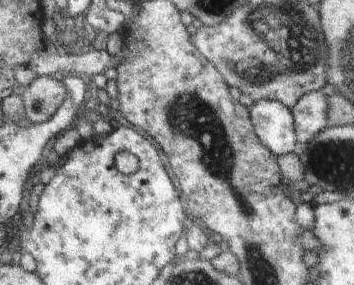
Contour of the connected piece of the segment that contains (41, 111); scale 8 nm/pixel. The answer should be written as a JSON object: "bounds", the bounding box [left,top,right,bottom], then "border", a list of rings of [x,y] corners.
{"bounds":[20,76,69,124],"border":[[[39,76],[20,92],[25,99],[27,116],[35,124],[53,119],[69,95],[64,81],[52,76]]]}

